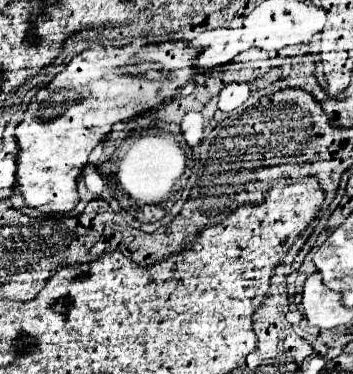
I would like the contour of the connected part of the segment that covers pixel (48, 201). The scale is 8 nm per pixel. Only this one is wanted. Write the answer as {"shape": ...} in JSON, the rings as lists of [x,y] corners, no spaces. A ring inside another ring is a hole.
{"shape":[[[94,46],[74,56],[72,62],[60,74],[56,74],[56,78],[46,88],[38,90],[38,94],[32,98],[24,114],[24,120],[16,128],[16,140],[20,144],[16,182],[18,182],[18,190],[22,192],[22,198],[34,210],[70,212],[78,204],[76,180],[82,168],[88,164],[90,152],[98,144],[102,144],[104,136],[112,130],[112,124],[132,120],[136,114],[160,106],[162,102],[174,98],[178,90],[184,88],[186,84],[198,84],[198,76],[192,70],[186,70],[186,72],[180,72],[178,68],[130,70],[130,66],[108,66],[100,50],[116,50],[116,46]]]}

